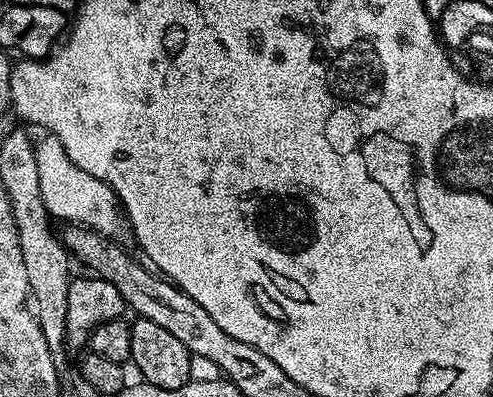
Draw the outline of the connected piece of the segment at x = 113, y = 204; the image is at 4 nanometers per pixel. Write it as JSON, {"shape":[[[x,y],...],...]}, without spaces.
{"shape":[[[50,135],[45,139],[46,145],[39,144],[36,148],[36,167],[40,167],[42,201],[46,204],[51,218],[58,220],[59,217],[62,223],[94,229],[119,243],[126,243],[126,240],[129,242],[132,233],[118,196],[103,181],[96,179],[96,175],[90,175],[88,171],[76,167],[58,137]]]}

